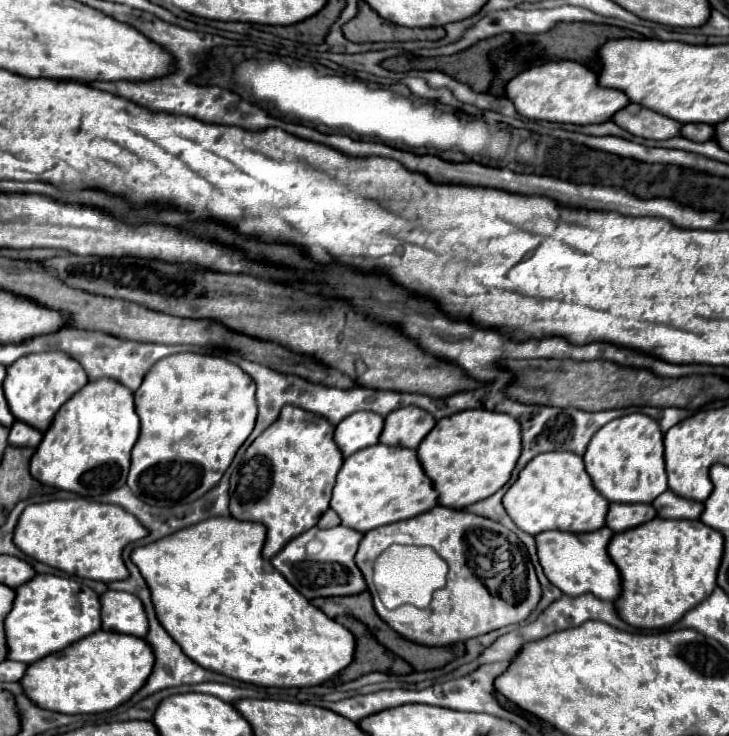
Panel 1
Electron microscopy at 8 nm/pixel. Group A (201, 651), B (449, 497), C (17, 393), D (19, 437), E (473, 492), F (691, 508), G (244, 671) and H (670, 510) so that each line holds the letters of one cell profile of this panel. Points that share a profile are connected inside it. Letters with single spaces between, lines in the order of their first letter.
A G
B E
C
D
F H

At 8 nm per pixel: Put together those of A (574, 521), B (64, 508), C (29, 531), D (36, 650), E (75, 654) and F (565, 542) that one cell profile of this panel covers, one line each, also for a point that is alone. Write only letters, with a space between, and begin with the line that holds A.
A
B C
D
E
F

